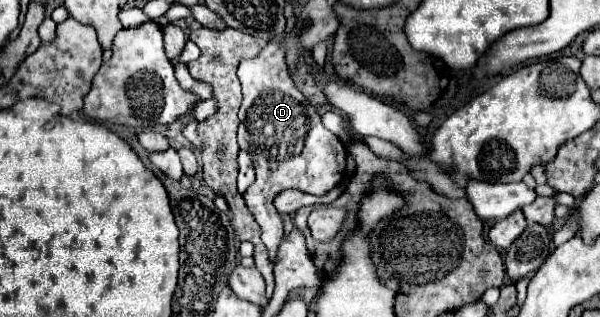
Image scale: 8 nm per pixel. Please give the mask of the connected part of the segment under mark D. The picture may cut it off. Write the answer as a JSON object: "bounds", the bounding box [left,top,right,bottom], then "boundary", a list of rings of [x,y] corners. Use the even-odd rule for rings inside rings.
{"bounds":[237,36,347,260],"boundary":[[[279,36],[267,42],[255,58],[243,60],[237,76],[243,86],[243,104],[239,108],[239,146],[241,150],[251,152],[257,172],[257,180],[247,188],[243,198],[263,230],[261,240],[265,242],[271,260],[275,260],[277,246],[283,238],[283,222],[273,208],[273,198],[287,188],[323,196],[339,186],[345,178],[347,148],[321,124],[315,106],[311,106],[295,88],[287,74]]]}

